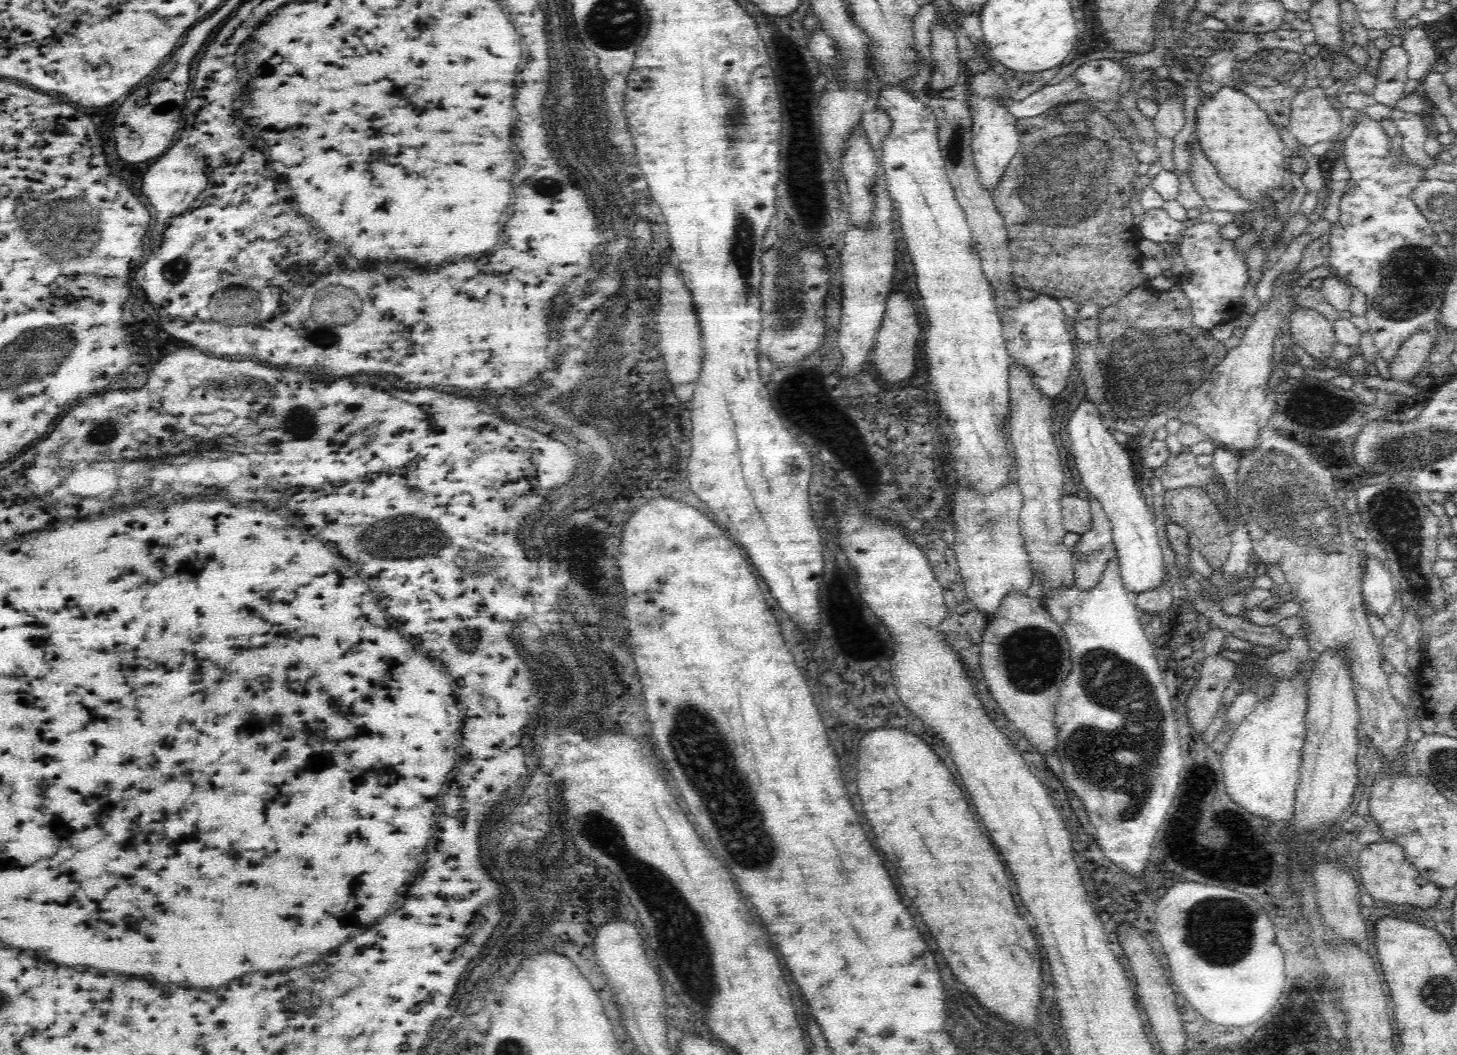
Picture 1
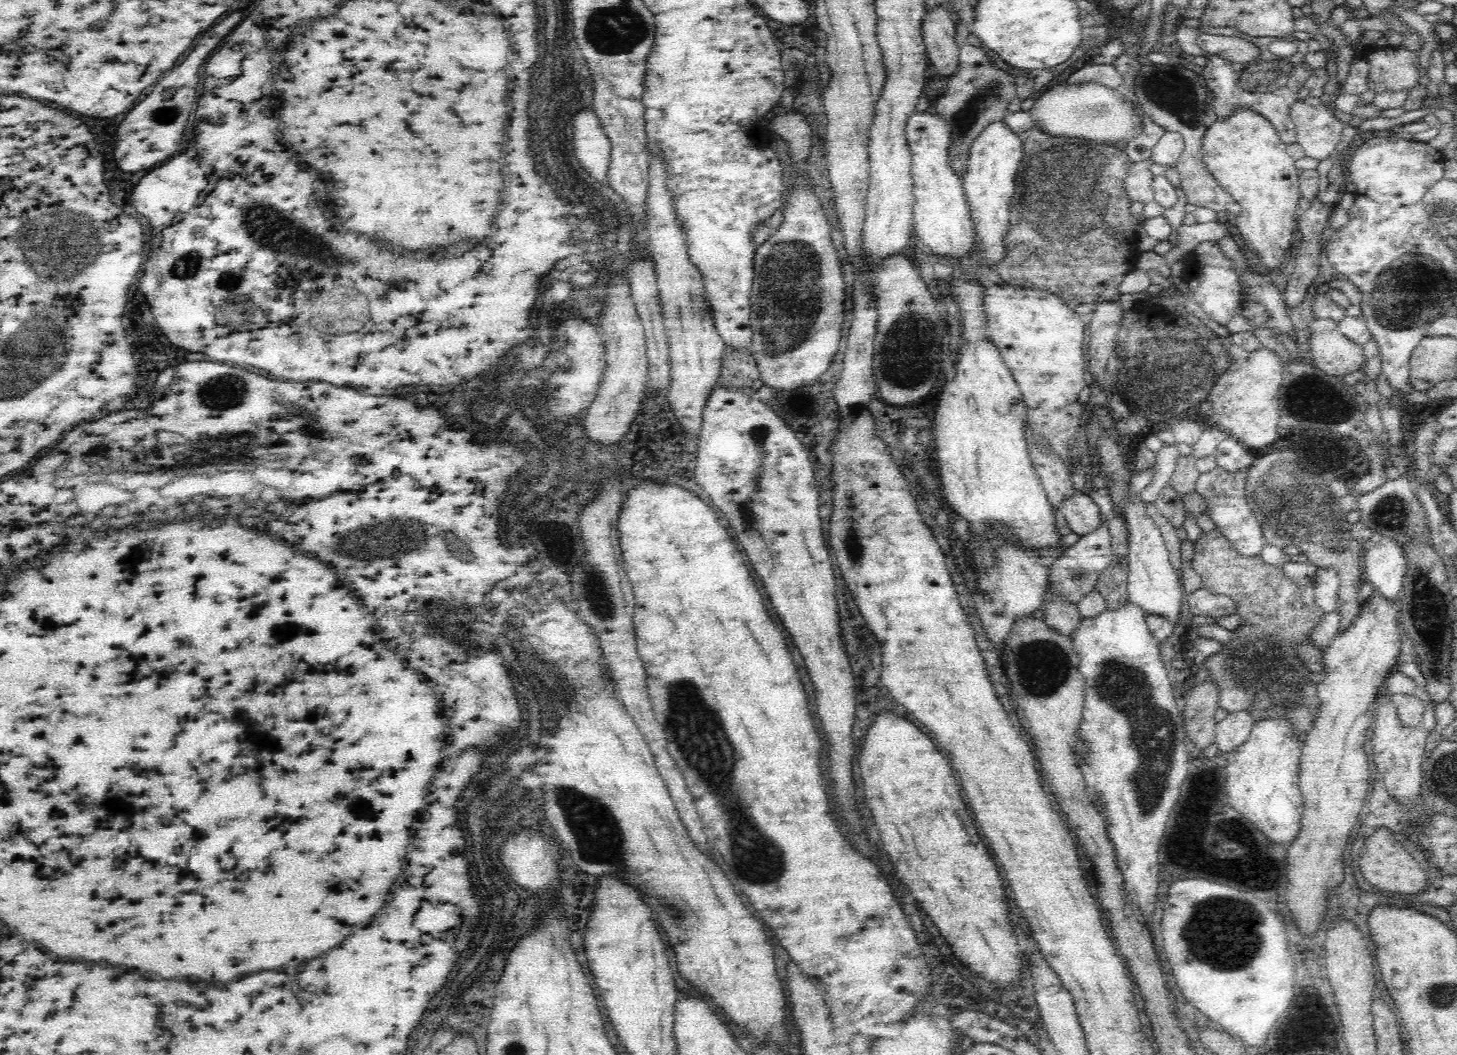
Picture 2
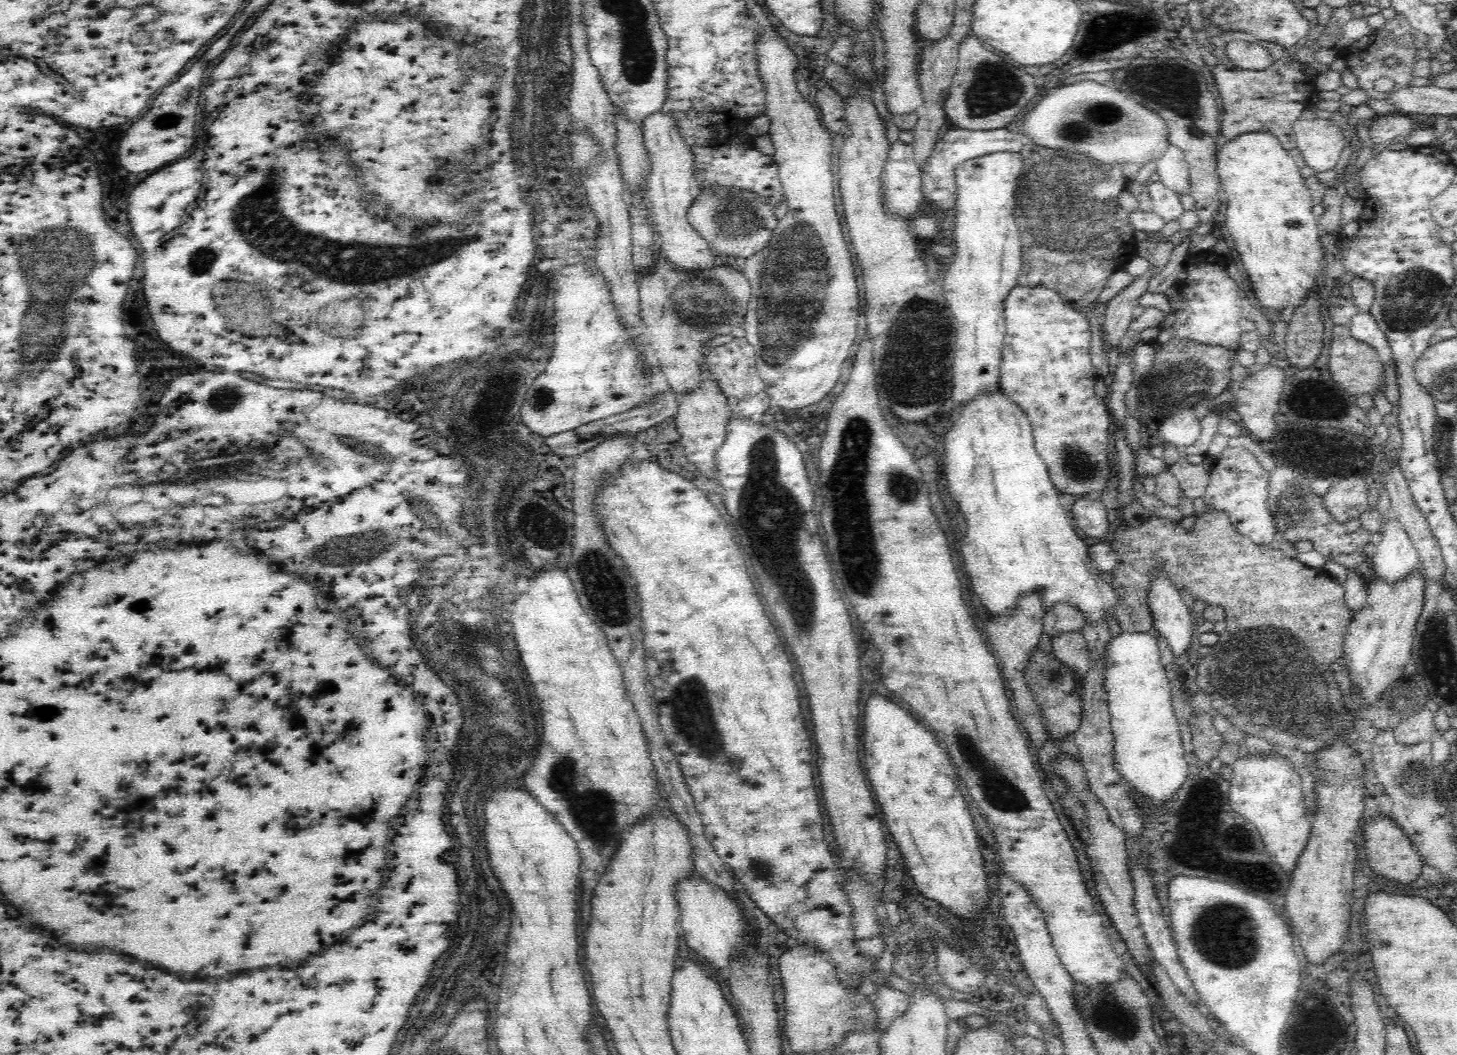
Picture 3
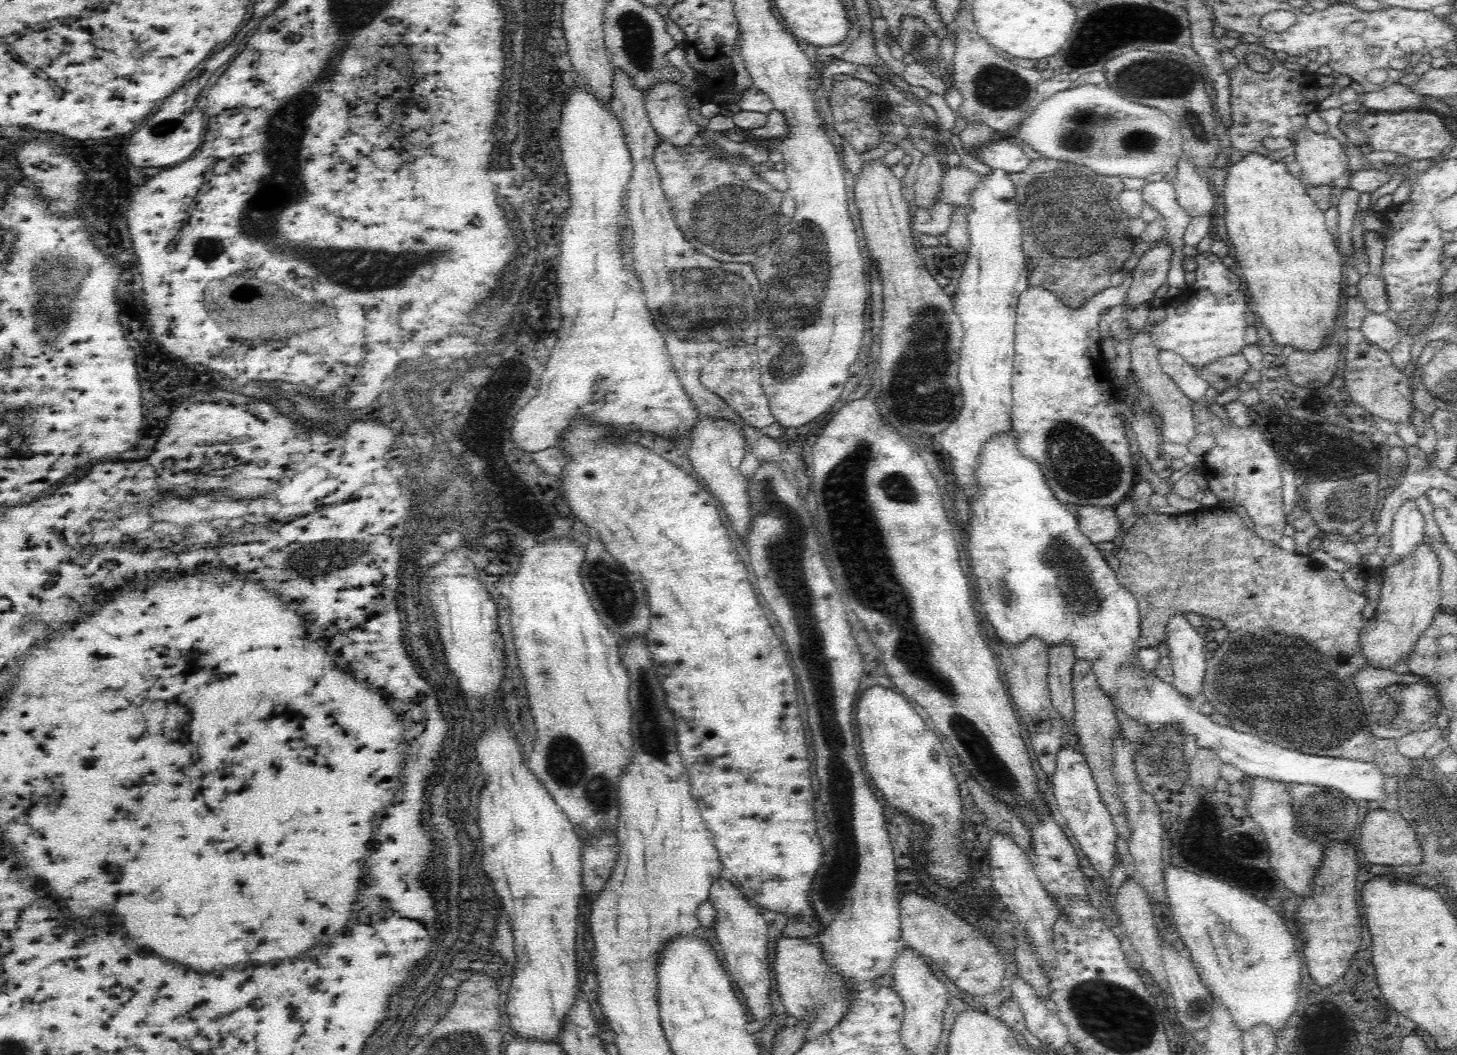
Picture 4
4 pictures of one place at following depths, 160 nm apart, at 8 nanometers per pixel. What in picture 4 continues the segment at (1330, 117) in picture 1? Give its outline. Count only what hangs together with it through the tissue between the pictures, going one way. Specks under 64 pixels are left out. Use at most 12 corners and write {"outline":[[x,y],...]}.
{"outline":[[1298,133],[1295,161],[1304,188],[1328,186],[1347,169],[1338,141]]}

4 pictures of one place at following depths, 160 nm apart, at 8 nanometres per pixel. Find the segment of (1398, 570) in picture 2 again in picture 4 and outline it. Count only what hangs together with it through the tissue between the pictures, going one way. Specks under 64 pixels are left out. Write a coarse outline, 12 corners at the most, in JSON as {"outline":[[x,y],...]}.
{"outline":[[1408,498],[1394,518],[1389,567],[1425,537],[1417,498]]}

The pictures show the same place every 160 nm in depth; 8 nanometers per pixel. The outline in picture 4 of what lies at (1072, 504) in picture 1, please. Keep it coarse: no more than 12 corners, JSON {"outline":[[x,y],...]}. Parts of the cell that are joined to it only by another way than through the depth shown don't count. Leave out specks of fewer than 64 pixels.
{"outline":[[1112,507],[1078,509],[1078,528],[1092,543],[1121,530]]}

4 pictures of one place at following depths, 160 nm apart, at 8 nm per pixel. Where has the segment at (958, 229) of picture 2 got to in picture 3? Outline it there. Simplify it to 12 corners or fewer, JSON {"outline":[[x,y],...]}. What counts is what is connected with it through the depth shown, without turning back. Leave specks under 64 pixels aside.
{"outline":[[1006,128],[940,132],[921,172],[923,198],[943,214],[935,242],[952,245],[954,170],[992,153],[1020,154]]}

